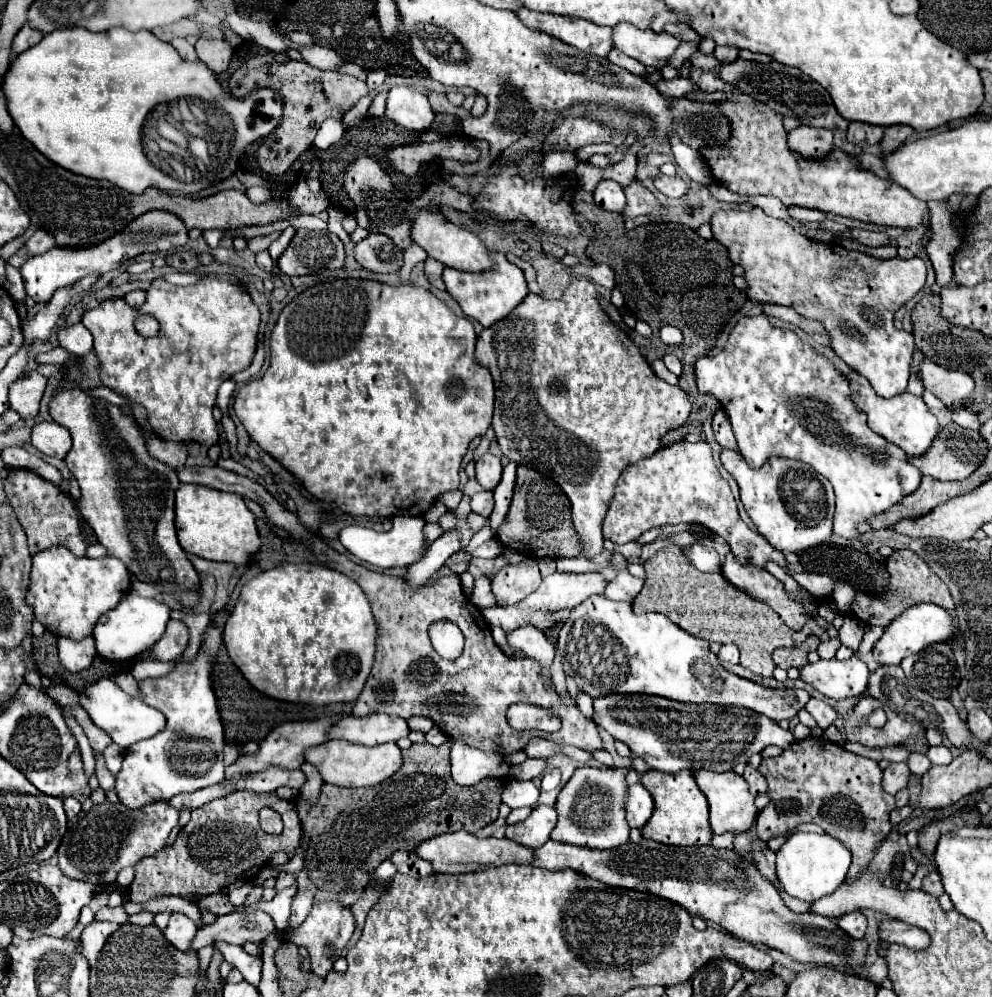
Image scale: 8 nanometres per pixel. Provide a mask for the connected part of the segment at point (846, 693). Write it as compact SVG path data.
M856 655L848 661L816 661L806 663L798 669L800 679L812 685L816 691L830 699L846 699L846 697L860 697L866 693L870 671L866 663L862 663Z

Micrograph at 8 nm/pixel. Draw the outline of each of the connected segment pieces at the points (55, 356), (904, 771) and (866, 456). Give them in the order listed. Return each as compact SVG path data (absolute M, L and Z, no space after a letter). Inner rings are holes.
M56 347L56 349L52 349L50 353L38 353L38 355L36 355L36 363L56 363L56 365L60 365L60 361L72 359L70 355L72 355L72 353L68 353L66 349Z
M890 763L884 769L882 789L890 795L896 795L900 789L904 789L908 785L908 777L910 777L910 769L906 763Z
M766 315L742 317L732 329L726 347L716 357L702 357L696 361L696 379L698 389L702 393L712 393L728 417L732 417L732 431L748 465L762 467L770 457L782 455L810 463L832 483L836 493L834 533L844 539L858 537L858 523L866 523L868 517L884 513L920 485L922 475L908 463L908 455L868 427L866 413L850 399L846 377L794 331L772 327Z

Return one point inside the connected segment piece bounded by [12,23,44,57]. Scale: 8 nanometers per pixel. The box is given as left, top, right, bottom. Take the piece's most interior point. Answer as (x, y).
(26, 37)

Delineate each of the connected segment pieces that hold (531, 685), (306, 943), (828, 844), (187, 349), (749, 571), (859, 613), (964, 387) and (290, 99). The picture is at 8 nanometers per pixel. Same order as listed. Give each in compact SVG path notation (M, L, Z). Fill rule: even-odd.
M214 465L192 469L184 467L178 471L178 479L180 483L206 485L218 491L230 491L254 499L260 507L264 507L264 513L276 527L288 531L296 541L306 545L321 563L346 573L362 587L372 605L378 635L372 673L364 685L362 695L352 707L352 713L356 717L386 713L410 719L414 715L422 715L432 719L434 725L440 727L442 733L446 733L448 737L460 739L470 747L482 751L496 751L502 755L522 751L532 737L544 737L554 743L568 743L584 751L602 749L602 739L598 735L596 723L578 711L574 699L568 697L564 701L556 693L552 681L548 685L542 681L542 665L536 659L518 659L502 653L502 649L494 643L490 625L484 621L480 609L462 595L458 575L442 575L426 587L420 587L418 591L406 591L406 585L400 577L386 577L384 573L370 571L334 551L314 531L306 529L294 513L286 511L262 485L248 477ZM434 621L452 621L460 627L466 637L466 647L460 659L446 661L432 649L426 631ZM516 701L530 701L534 705L552 709L560 715L562 729L558 733L512 729L506 721L506 709Z
M324 901L324 903L316 903L308 915L308 919L296 927L296 929L286 929L284 931L284 939L294 943L294 945L302 945L308 949L310 953L310 971L316 973L318 977L326 977L328 971L332 971L334 961L342 955L346 943L350 941L354 933L354 917L350 913L348 907L336 903L336 901Z
M794 833L776 853L776 877L790 897L816 901L834 893L846 879L850 867L850 851L830 835Z
M206 277L200 283L188 287L170 285L166 279L154 279L152 287L146 291L144 305L130 307L122 297L106 299L94 309L86 311L82 323L94 337L94 351L98 353L102 365L102 383L118 395L144 405L150 417L150 425L158 437L184 443L194 441L206 447L218 443L218 429L212 417L216 391L222 381L250 367L256 353L260 311L248 293L242 293L234 283L216 277ZM140 313L150 313L158 319L160 333L156 337L142 337L134 329L134 319Z
M732 553L726 555L722 563L722 573L732 585L770 605L782 617L782 621L794 631L800 631L812 617L810 613L806 613L802 601L792 599L786 593L782 581L772 577L768 571L754 571L754 567L740 567L740 563L734 561Z
M904 549L898 551L898 561L890 561L886 563L886 569L890 573L890 583L886 587L886 591L882 593L882 597L870 597L868 593L862 593L860 589L856 589L856 597L848 609L848 617L858 619L864 625L880 625L886 627L890 625L890 621L900 615L904 609L916 605L916 603L936 603L948 611L954 609L954 601L952 595L946 587L946 583L926 565L926 561L922 557L918 557L916 553Z
M926 357L922 359L918 377L922 379L924 389L934 393L944 405L952 409L962 409L964 401L974 393L974 379L968 373L938 367Z
M270 53L258 55L250 59L248 63L244 63L240 69L236 69L228 87L236 99L242 99L262 87L270 87L278 91L284 99L284 115L282 115L280 127L276 127L268 137L264 137L260 147L256 149L256 161L260 169L270 175L286 173L288 167L306 149L312 147L312 141L322 121L330 117L332 119L342 117L360 97L366 95L366 83L358 81L356 77L342 75L338 71L322 71L322 69L306 65L304 61L294 61L294 59L286 63L278 63Z

